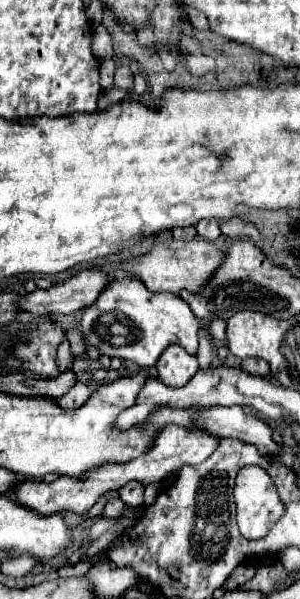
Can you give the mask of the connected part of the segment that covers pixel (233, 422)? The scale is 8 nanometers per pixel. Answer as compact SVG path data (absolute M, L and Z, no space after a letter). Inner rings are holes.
M210 407L198 413L196 425L218 437L236 437L252 443L262 455L278 457L280 443L272 441L272 429L254 415L246 415L240 407Z

